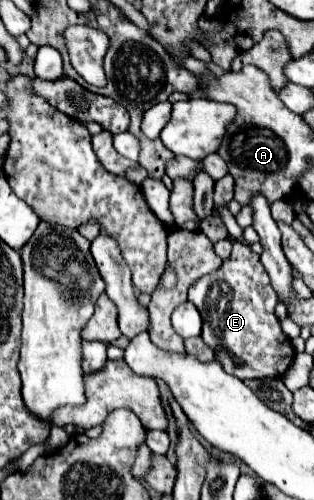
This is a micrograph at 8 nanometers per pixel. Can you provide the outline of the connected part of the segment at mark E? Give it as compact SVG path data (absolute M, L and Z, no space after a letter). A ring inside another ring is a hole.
M235 242L233 244L233 252L227 260L223 260L223 264L213 270L207 276L201 276L193 288L189 288L189 302L197 306L197 310L201 312L203 318L203 340L205 344L209 344L215 352L215 356L223 362L225 372L247 380L247 376L251 378L267 378L267 376L283 376L289 368L289 364L293 362L293 346L291 340L283 334L281 324L275 316L275 306L277 306L277 294L273 292L273 286L269 284L269 276L265 272L265 268L259 262L259 254L251 252L247 246Z

